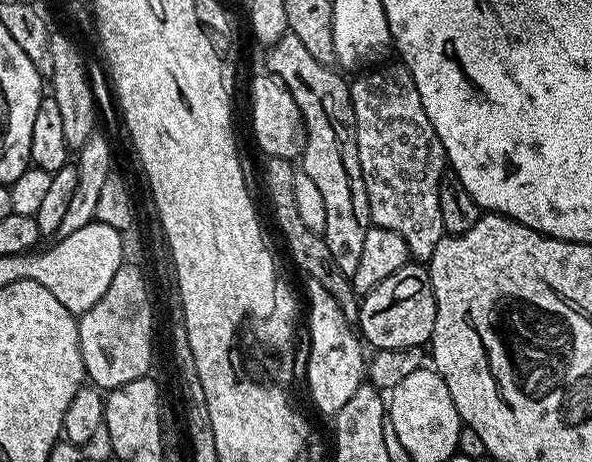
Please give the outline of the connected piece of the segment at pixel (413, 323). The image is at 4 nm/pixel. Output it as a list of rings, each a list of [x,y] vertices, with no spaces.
[[[410,263],[399,267],[395,275],[387,275],[379,287],[360,298],[355,321],[360,336],[368,344],[370,341],[374,350],[424,346],[432,338],[436,310],[428,268],[421,263]]]

